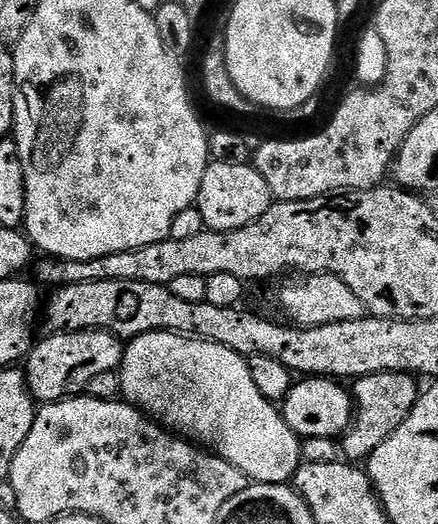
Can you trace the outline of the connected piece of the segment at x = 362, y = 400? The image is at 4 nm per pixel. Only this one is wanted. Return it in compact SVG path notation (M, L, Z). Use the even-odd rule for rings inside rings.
M374 372L370 376L362 376L351 383L350 393L354 403L352 425L348 427L348 433L342 438L342 454L348 460L367 460L410 416L414 404L422 393L417 379L411 374L399 374L398 372Z

